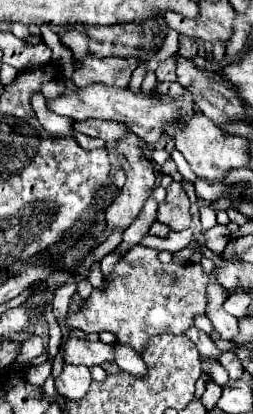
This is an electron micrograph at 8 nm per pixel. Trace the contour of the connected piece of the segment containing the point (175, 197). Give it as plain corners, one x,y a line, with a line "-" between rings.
172,181
172,185
166,189
166,199
158,205
156,221
168,225
170,231
176,231
176,229
186,229
186,215
192,217
190,199
188,199
182,183

